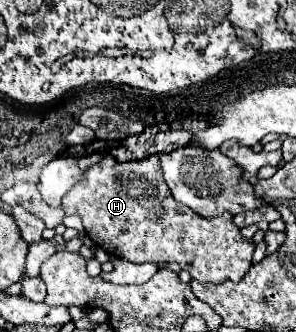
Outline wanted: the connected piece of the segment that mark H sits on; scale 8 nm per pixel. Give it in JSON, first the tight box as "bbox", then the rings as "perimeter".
{"bbox":[62,155,254,283],"perimeter":[[[106,155],[100,163],[92,165],[86,171],[86,183],[80,183],[62,199],[62,209],[66,215],[80,215],[86,235],[94,241],[94,245],[102,247],[110,255],[128,259],[132,263],[170,263],[176,261],[182,269],[186,269],[192,279],[200,283],[222,283],[226,279],[240,281],[252,265],[254,241],[242,239],[240,229],[234,225],[232,213],[222,213],[214,219],[204,219],[196,215],[190,207],[174,201],[170,189],[162,177],[160,157],[150,155],[150,159],[120,163],[114,157]]]}

